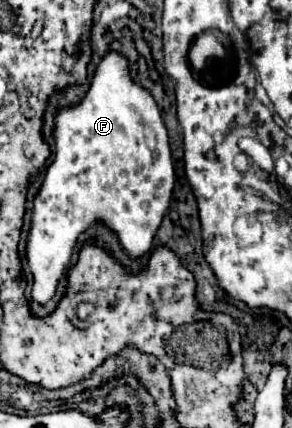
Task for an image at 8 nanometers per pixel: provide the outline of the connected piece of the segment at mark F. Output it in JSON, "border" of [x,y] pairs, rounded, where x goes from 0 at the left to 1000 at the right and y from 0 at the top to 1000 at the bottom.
{"border":[[[401,96],[380,100],[373,129],[339,147],[325,166],[325,199],[312,189],[291,236],[264,250],[216,255],[195,264],[182,315],[188,371],[154,404],[134,456],[120,460],[106,544],[92,558],[92,610],[113,638],[106,694],[140,713],[182,694],[195,657],[223,643],[264,554],[332,512],[360,516],[401,544],[421,582],[449,600],[497,596],[517,582],[524,549],[579,484],[599,428],[579,320],[551,264],[510,213],[449,189],[435,171],[435,138],[408,129]]]}

